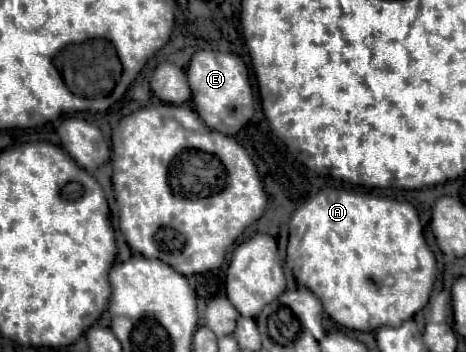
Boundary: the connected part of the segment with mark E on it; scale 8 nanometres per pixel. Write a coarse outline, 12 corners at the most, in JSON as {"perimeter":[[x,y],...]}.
{"perimeter":[[196,51],[186,69],[208,127],[236,135],[252,117],[238,55]]}

